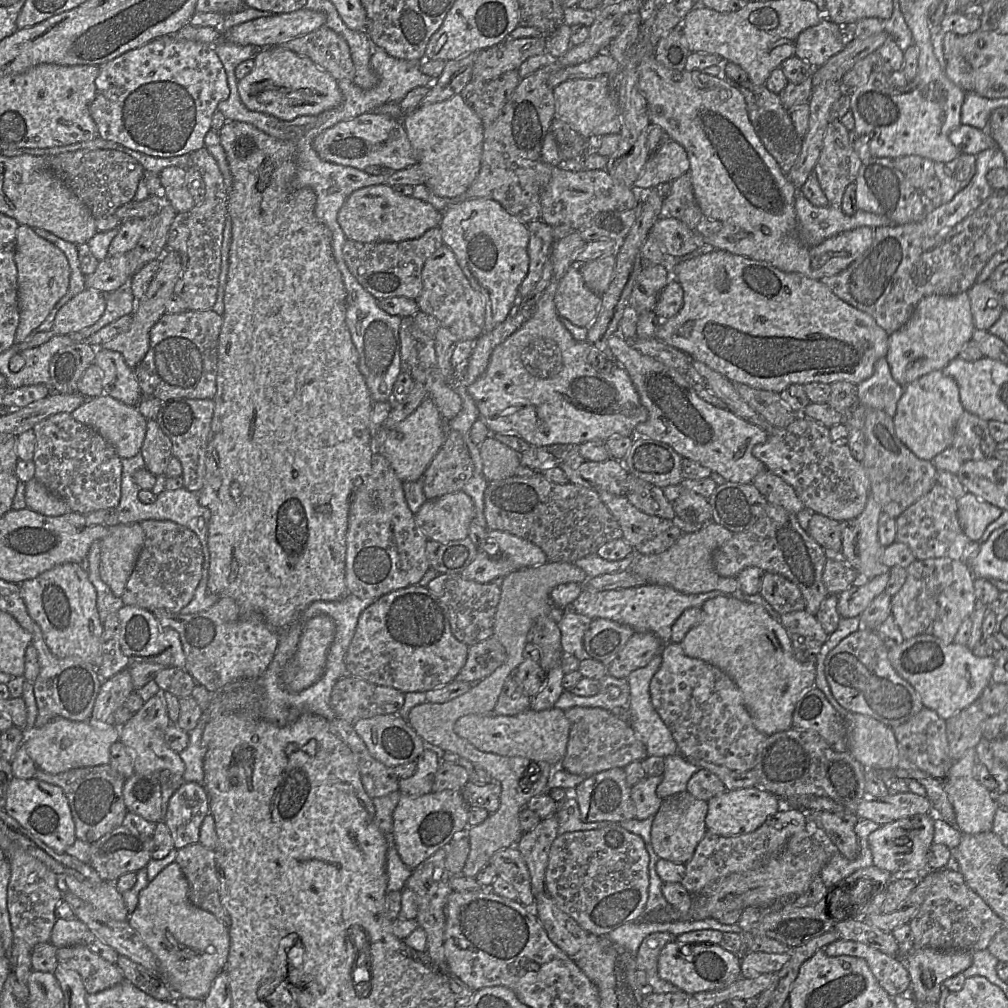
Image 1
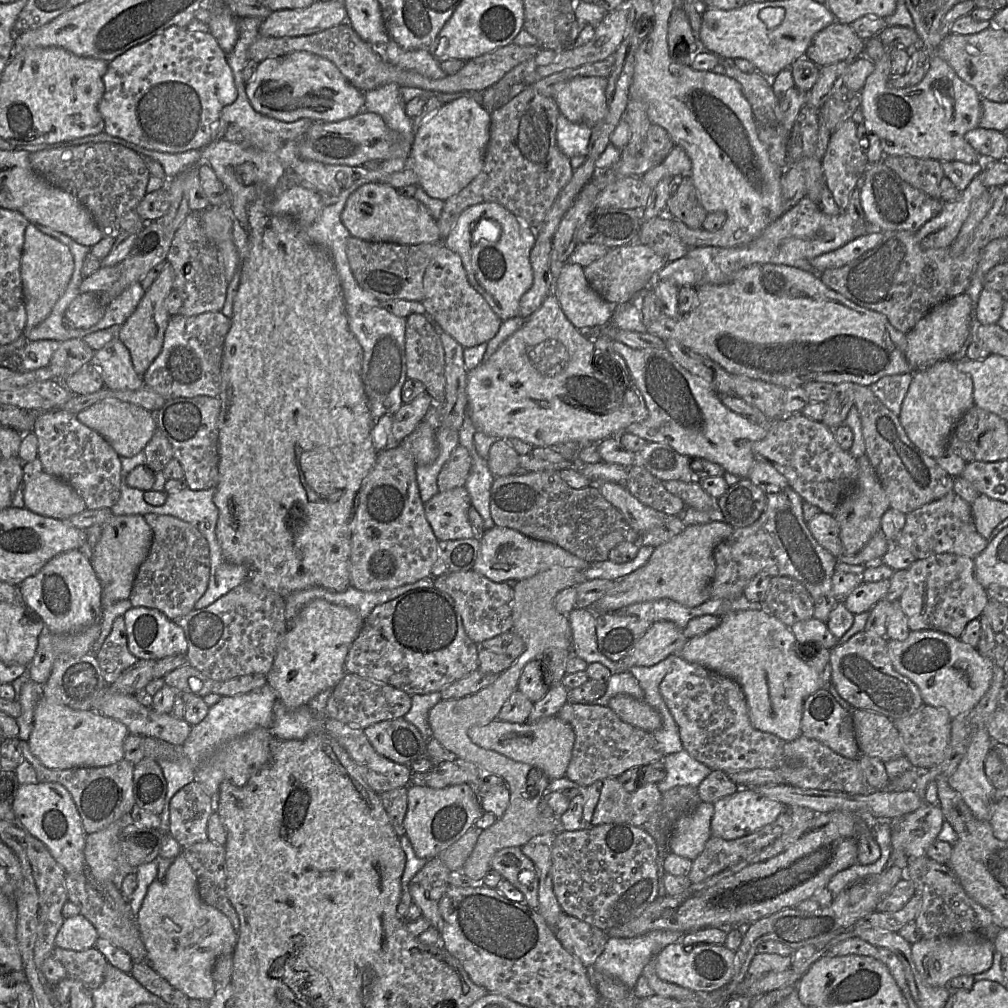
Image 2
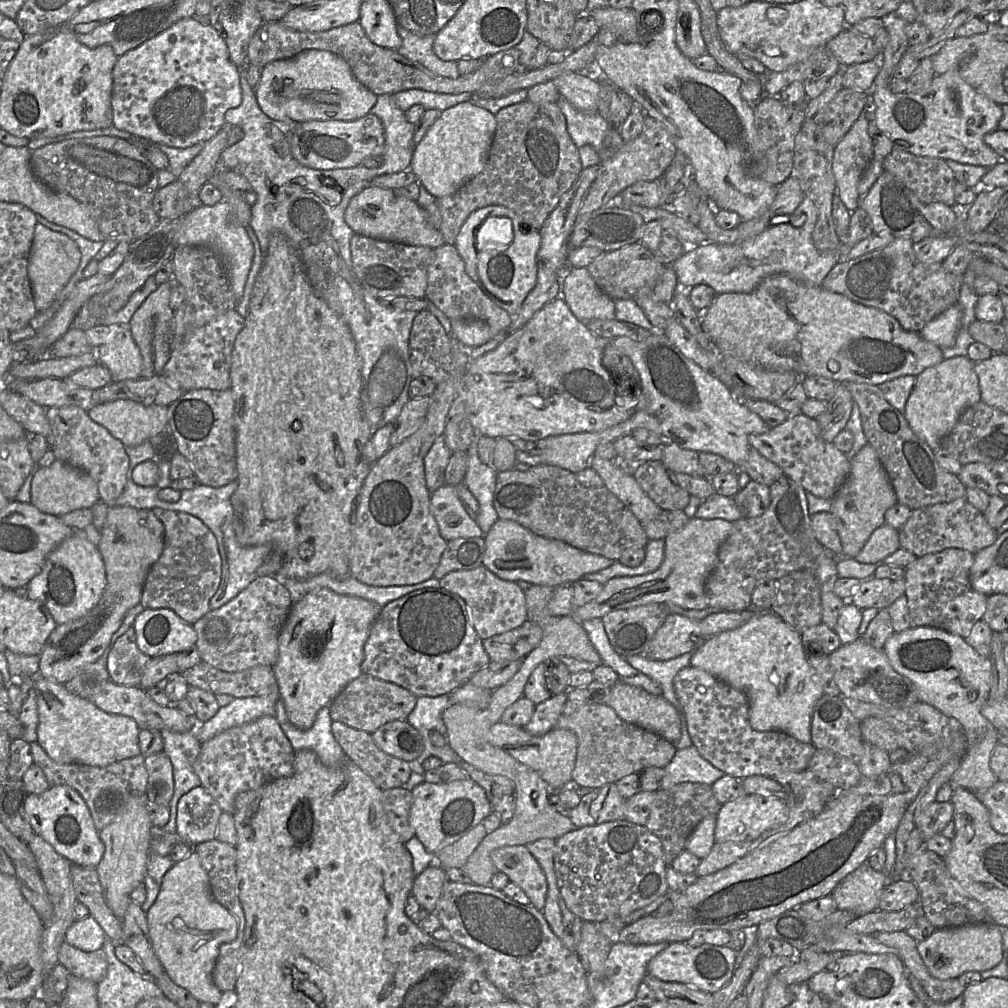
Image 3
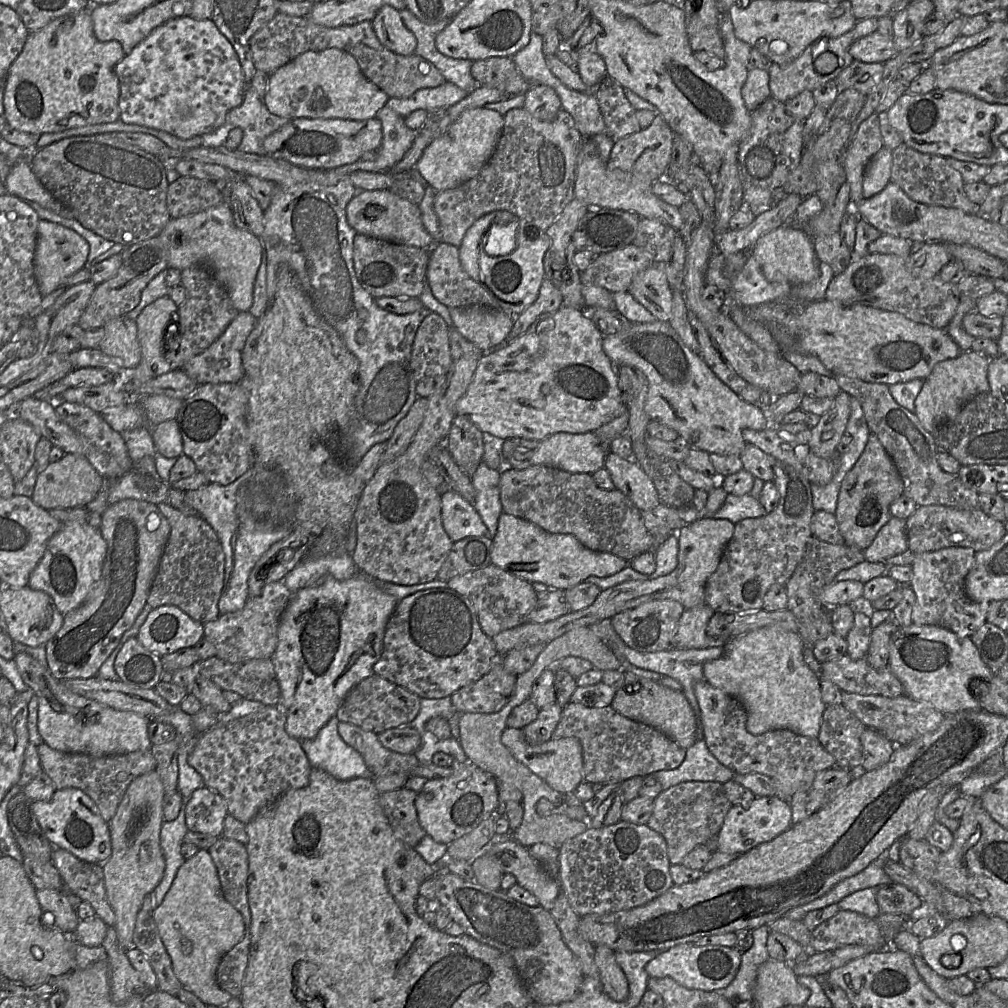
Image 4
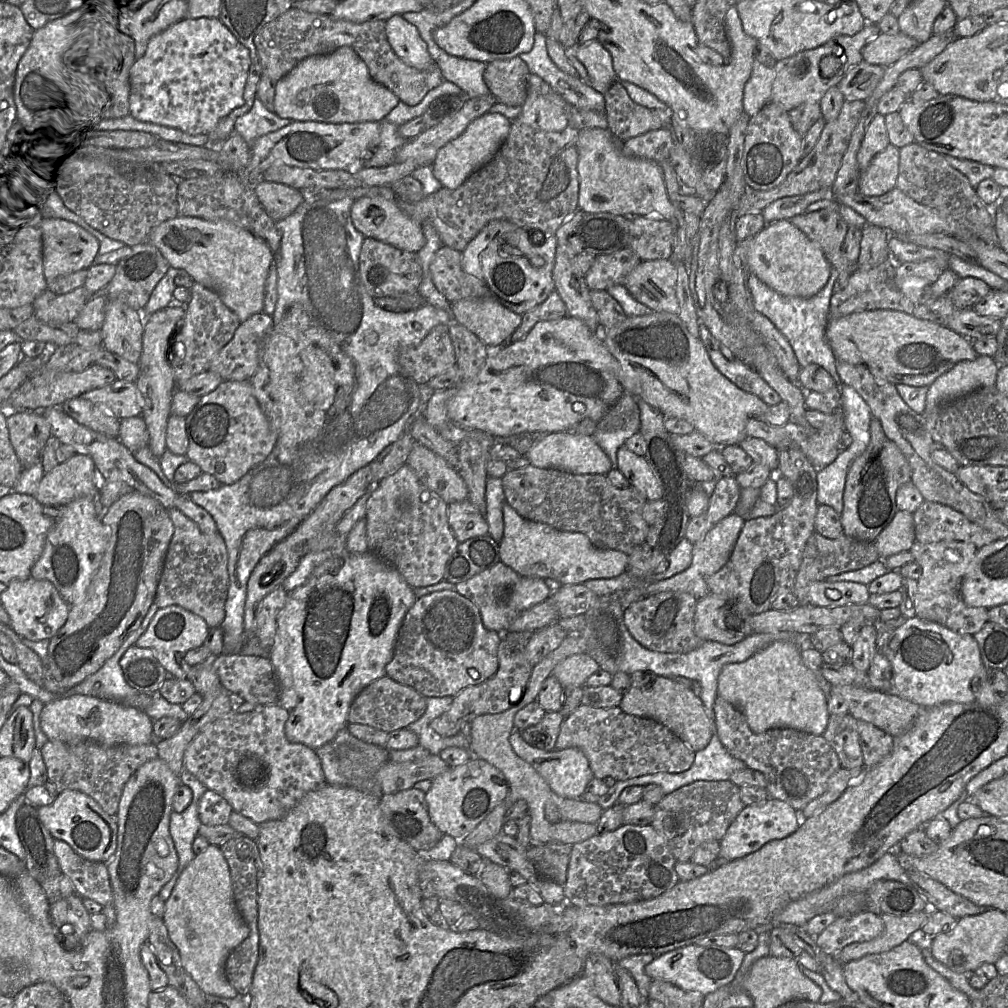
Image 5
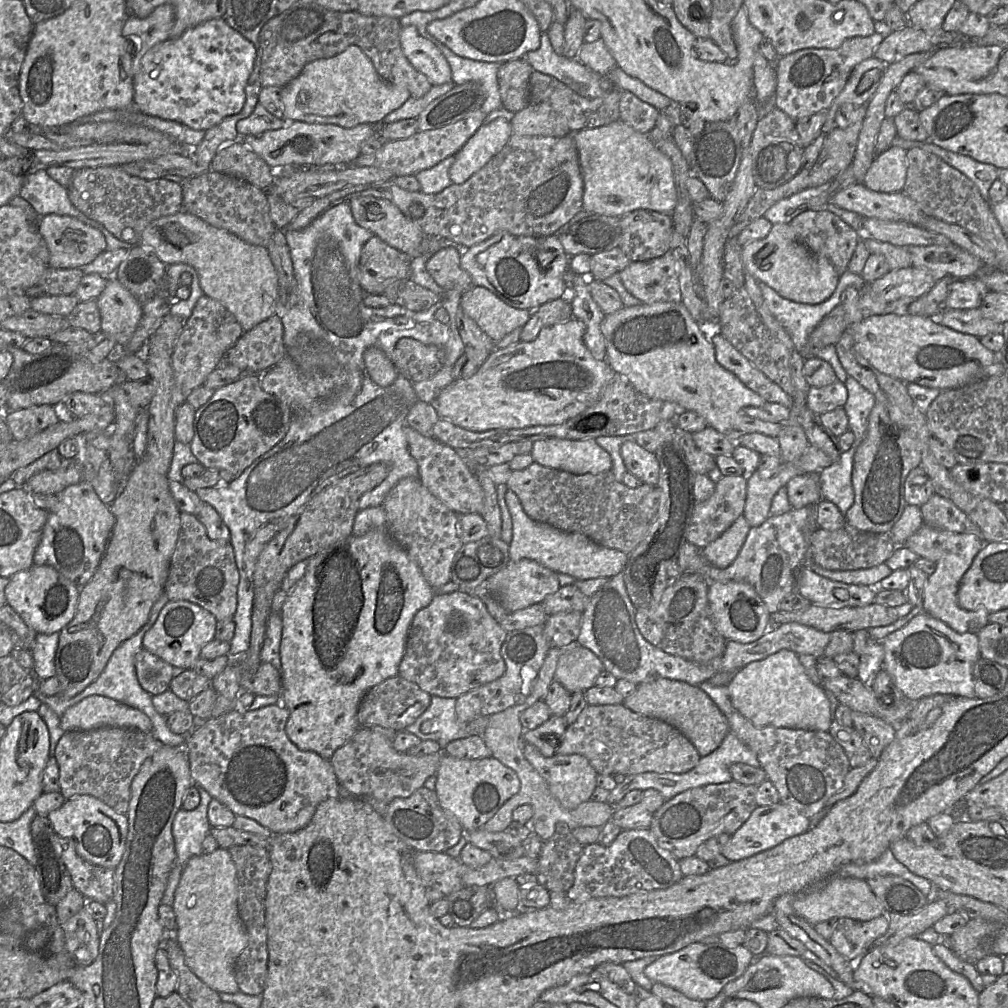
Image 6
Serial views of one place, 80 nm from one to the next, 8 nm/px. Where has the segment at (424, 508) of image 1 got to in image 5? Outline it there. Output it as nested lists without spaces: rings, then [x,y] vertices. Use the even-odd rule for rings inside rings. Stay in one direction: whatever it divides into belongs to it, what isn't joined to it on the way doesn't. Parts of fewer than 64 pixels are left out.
[[[470,501],[448,504],[448,522],[459,543],[489,534],[483,514]]]

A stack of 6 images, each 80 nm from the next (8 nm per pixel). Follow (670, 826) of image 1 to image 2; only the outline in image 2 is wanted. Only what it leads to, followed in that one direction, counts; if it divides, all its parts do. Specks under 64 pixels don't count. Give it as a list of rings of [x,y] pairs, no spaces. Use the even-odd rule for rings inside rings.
[[[701,802],[692,812],[680,817],[674,824],[669,851],[677,856],[695,860],[704,850],[711,835],[712,803]]]

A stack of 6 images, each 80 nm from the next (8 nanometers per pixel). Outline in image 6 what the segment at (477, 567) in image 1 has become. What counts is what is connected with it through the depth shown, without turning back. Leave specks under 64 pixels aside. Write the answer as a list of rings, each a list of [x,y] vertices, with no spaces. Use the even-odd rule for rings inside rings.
[[[508,490],[505,496],[513,525],[512,541],[509,544],[511,561],[533,560],[550,570],[564,573],[576,580],[610,578],[620,573],[626,566],[627,554],[601,546],[580,533],[568,533],[549,524],[532,520],[524,511],[517,495]]]

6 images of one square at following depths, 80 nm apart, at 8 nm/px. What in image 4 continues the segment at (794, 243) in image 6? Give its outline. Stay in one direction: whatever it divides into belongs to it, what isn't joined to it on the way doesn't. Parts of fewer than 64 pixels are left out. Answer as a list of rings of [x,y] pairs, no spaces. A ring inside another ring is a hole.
[[[784,224],[762,235],[755,243],[752,256],[757,260],[766,279],[771,282],[789,284],[809,283],[820,274],[820,260],[816,254],[813,239],[800,226]]]

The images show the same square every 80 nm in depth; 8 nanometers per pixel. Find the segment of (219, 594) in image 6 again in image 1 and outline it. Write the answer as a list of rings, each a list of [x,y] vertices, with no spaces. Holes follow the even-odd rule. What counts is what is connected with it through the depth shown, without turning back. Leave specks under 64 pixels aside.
[[[145,520],[141,526],[145,534],[144,544],[121,599],[125,605],[149,611],[165,609],[180,613],[194,598],[205,571],[201,542],[193,531],[172,521]]]

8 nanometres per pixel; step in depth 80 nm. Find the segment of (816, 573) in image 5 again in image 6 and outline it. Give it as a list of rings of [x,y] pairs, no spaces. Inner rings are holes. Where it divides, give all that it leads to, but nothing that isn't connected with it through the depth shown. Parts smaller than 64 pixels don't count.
[[[845,523],[843,527],[828,531],[817,529],[810,537],[808,552],[819,566],[828,570],[858,570],[869,569],[881,563],[896,549],[889,532],[874,533],[858,530]]]

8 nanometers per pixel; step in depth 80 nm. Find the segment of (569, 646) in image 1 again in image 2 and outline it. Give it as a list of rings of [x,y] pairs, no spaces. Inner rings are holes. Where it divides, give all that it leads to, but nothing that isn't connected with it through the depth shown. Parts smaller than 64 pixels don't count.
[[[575,607],[567,615],[572,630],[571,654],[589,663],[598,662],[609,668],[612,674],[626,672],[622,663],[612,661],[598,649],[596,614],[592,609]]]

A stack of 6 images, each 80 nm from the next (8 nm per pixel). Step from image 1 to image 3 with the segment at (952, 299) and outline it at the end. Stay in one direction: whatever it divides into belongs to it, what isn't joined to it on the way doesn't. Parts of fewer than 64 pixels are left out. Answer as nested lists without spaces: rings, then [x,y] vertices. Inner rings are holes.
[[[957,302],[929,321],[919,331],[919,334],[923,339],[942,350],[951,348],[955,344],[958,331],[961,327],[962,316],[962,308]]]

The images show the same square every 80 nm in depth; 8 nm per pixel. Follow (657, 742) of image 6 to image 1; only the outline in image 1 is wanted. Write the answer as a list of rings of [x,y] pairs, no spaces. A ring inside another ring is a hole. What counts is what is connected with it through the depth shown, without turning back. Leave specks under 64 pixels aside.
[[[572,707],[564,711],[569,721],[569,738],[566,753],[560,763],[560,767],[571,773],[589,777],[611,768],[624,768],[633,761],[641,761],[648,754],[645,745],[636,738],[631,726],[617,713],[597,707]]]

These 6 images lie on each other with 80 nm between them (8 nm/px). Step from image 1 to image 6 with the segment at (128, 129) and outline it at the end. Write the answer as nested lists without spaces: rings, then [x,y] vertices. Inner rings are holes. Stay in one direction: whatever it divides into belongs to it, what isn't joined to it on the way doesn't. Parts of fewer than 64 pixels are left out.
[[[213,19],[202,23],[196,27],[187,30],[178,39],[168,39],[162,43],[159,43],[152,47],[146,55],[140,60],[140,70],[134,74],[134,97],[133,105],[135,109],[145,115],[161,118],[163,120],[176,121],[184,124],[194,130],[207,131],[212,128],[225,117],[238,114],[245,104],[245,87],[248,79],[253,71],[254,63],[256,59],[256,48],[253,43],[247,40],[239,32],[231,28],[224,19]]]

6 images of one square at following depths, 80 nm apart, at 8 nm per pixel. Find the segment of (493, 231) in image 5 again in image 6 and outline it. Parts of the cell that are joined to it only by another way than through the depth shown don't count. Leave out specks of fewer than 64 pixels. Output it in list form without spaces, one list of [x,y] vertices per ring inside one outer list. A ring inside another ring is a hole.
[[[500,232],[487,240],[462,250],[460,265],[472,278],[474,286],[484,287],[498,296],[509,306],[533,311],[541,305],[558,298],[567,298],[567,272],[570,257],[566,254],[557,235],[548,237],[515,236]],[[538,251],[553,252],[550,263],[541,268],[536,254]]]

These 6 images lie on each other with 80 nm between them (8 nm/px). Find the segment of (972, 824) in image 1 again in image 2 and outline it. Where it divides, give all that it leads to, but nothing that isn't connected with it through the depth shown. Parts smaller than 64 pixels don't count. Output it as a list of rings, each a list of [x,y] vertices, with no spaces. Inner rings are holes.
[[[986,725],[978,727],[958,767],[947,778],[948,785],[962,796],[973,815],[989,822],[990,801],[996,789],[984,772],[984,762],[993,744]]]

